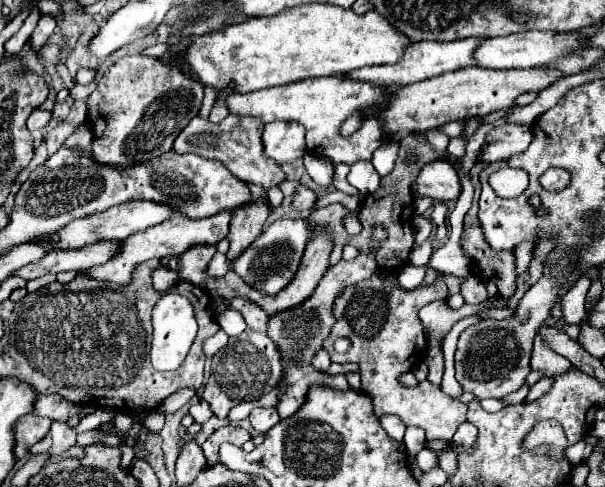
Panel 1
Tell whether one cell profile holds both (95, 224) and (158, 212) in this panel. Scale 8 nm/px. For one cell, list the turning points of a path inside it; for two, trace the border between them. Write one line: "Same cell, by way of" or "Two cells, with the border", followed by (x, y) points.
Same cell, by way of (126, 219)

